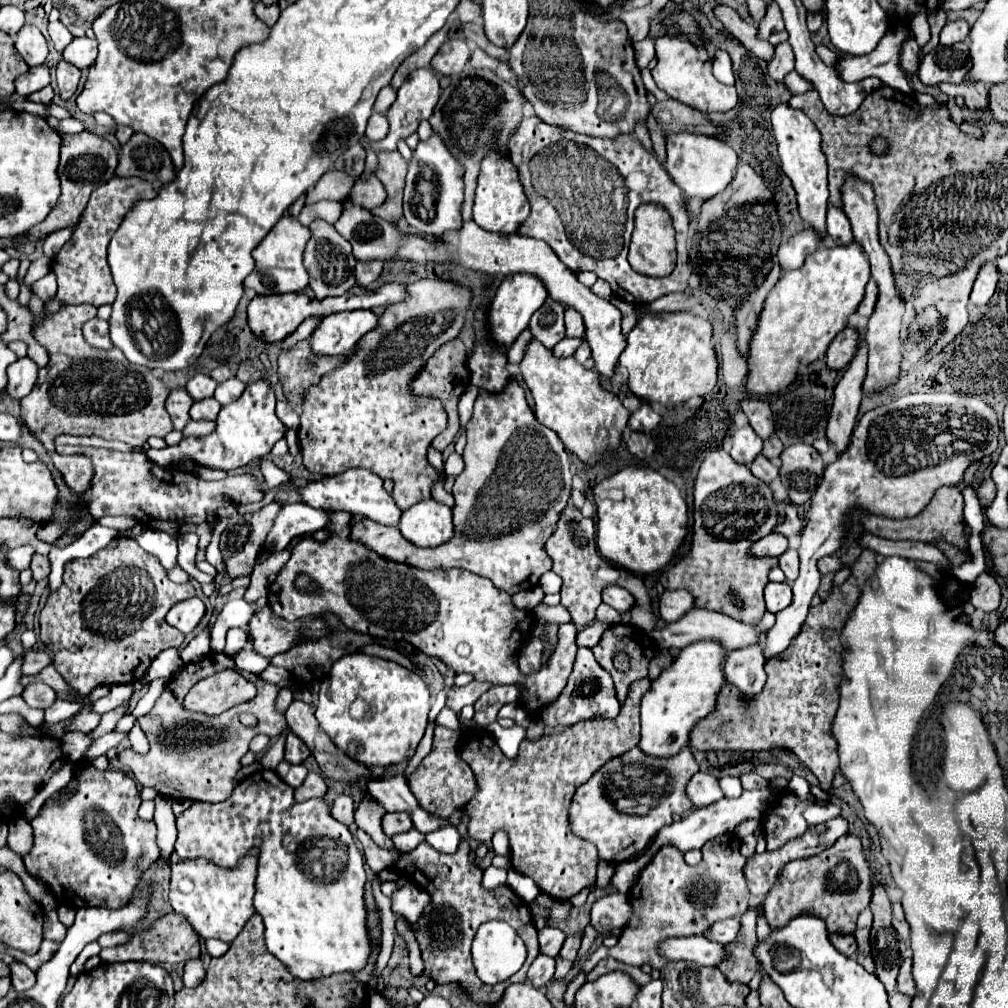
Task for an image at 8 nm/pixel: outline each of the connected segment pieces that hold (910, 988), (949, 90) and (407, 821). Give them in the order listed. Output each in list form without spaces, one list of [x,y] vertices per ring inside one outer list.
[[[905,959],[899,969],[899,979],[897,979],[899,991],[905,995],[915,995],[915,981],[911,975],[911,959]]]
[[[963,81],[959,85],[951,85],[951,83],[941,83],[939,89],[947,95],[947,97],[963,97],[965,107],[971,111],[987,111],[989,109],[989,89],[983,83],[975,83],[973,81]]]
[[[387,813],[387,815],[383,815],[381,827],[383,827],[383,833],[387,833],[387,837],[393,837],[397,833],[409,831],[413,827],[413,823],[407,813]]]

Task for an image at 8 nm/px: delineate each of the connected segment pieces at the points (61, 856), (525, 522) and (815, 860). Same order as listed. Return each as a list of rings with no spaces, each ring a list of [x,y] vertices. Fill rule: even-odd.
[[[81,763],[75,775],[79,777],[75,797],[69,801],[57,801],[57,797],[53,795],[45,801],[45,809],[41,809],[39,815],[31,819],[33,847],[27,855],[23,855],[23,861],[29,875],[41,879],[59,903],[71,905],[73,909],[119,909],[133,895],[133,889],[137,887],[147,867],[151,867],[155,859],[159,859],[159,849],[155,843],[155,823],[145,823],[137,817],[141,797],[131,777],[123,775],[121,771],[97,771],[91,763]]]
[[[513,377],[511,383],[499,391],[483,391],[475,399],[475,411],[471,421],[467,423],[467,445],[465,445],[465,471],[455,479],[453,485],[453,523],[455,523],[455,537],[433,549],[421,549],[403,539],[397,527],[385,527],[371,519],[361,519],[351,527],[351,541],[363,543],[371,547],[379,557],[387,557],[391,561],[407,563],[419,569],[435,571],[435,569],[453,569],[461,567],[473,571],[477,575],[489,577],[497,589],[507,591],[509,595],[517,593],[527,581],[529,585],[537,585],[539,577],[551,569],[551,559],[543,551],[543,543],[555,531],[555,523],[559,513],[567,505],[571,493],[571,461],[565,453],[563,441],[547,427],[543,427],[537,419],[533,409],[525,399],[523,387]]]
[[[843,835],[843,839],[839,839],[827,851],[787,863],[781,871],[781,879],[767,893],[763,907],[765,907],[765,919],[773,931],[785,927],[797,915],[813,915],[825,921],[829,933],[851,933],[857,925],[859,913],[867,909],[869,899],[871,899],[871,871],[863,855],[861,839],[855,835]],[[827,877],[857,879],[857,887],[847,891],[837,891],[829,885]]]

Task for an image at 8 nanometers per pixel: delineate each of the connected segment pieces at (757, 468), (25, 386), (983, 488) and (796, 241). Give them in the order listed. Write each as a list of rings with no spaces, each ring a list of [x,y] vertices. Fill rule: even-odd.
[[[757,455],[757,459],[751,463],[751,473],[761,481],[771,483],[773,479],[777,479],[779,469],[765,455]]]
[[[21,357],[15,363],[11,363],[11,367],[7,367],[7,377],[9,377],[7,393],[15,399],[27,395],[37,381],[37,371],[39,371],[37,363],[29,357]]]
[[[989,477],[989,479],[985,479],[985,481],[979,485],[979,489],[977,489],[975,493],[977,493],[977,499],[979,499],[979,503],[981,503],[981,505],[991,505],[991,503],[993,503],[993,499],[995,499],[997,487],[995,487],[993,479]]]
[[[805,229],[803,233],[797,233],[779,249],[781,269],[783,271],[799,269],[805,263],[805,257],[811,255],[817,247],[819,247],[819,237],[815,235],[815,231]]]

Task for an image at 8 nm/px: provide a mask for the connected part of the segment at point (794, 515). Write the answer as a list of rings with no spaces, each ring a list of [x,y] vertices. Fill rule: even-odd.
[[[792,504],[786,506],[785,519],[783,519],[783,523],[779,523],[775,527],[775,531],[785,535],[785,537],[793,537],[801,531],[801,519],[799,519],[797,509]]]

